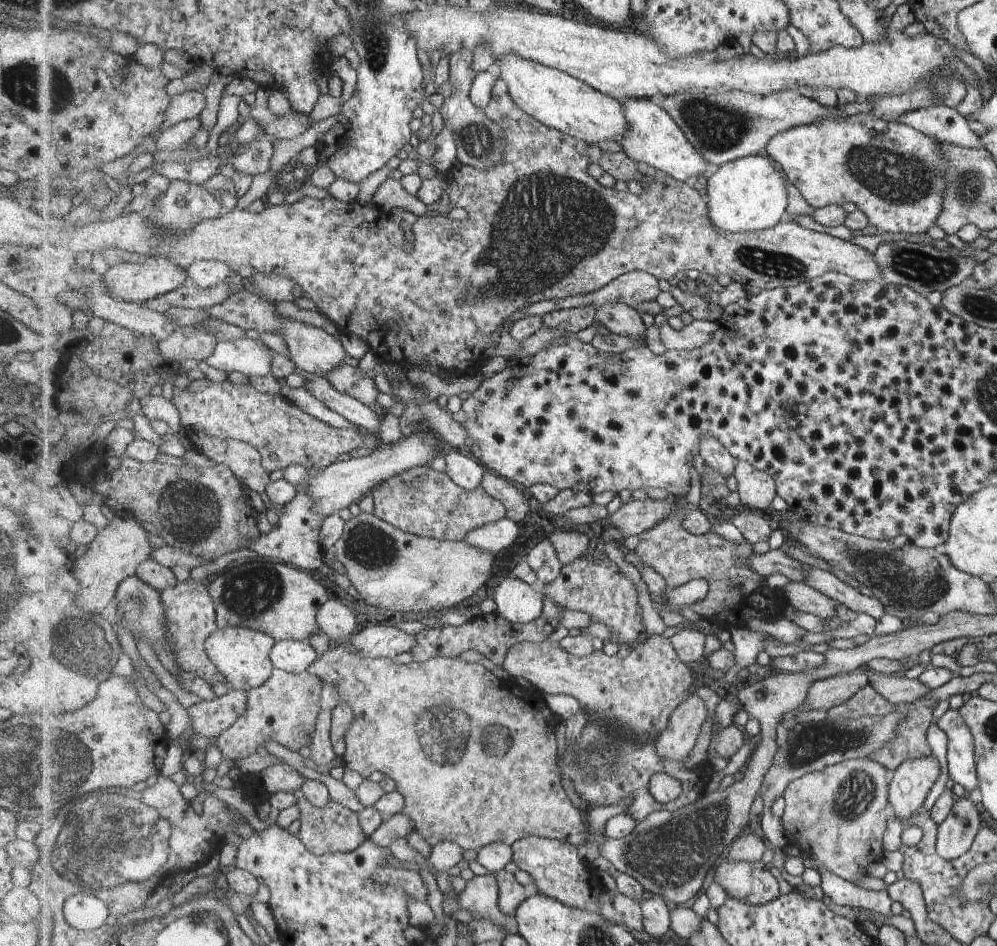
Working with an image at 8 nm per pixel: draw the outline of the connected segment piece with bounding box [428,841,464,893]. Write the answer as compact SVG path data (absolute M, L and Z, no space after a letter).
M444 841L434 846L433 855L428 862L432 872L437 871L438 887L442 893L452 890L451 876L448 876L449 869L453 866L457 867L457 864L463 859L463 852L464 849L452 841Z

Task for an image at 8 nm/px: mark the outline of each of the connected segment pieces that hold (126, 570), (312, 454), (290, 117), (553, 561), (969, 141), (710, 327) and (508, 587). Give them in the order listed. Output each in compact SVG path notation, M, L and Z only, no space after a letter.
M115 515L108 526L99 530L95 540L88 544L88 551L77 560L71 561L75 569L75 584L80 587L81 602L89 610L100 611L109 606L119 590L119 584L136 575L139 566L152 559L154 551L149 540L150 533L135 518Z
M195 380L188 387L176 392L173 402L180 411L184 429L188 431L204 431L211 437L221 439L236 439L256 447L262 454L262 463L268 473L276 469L283 469L293 464L301 464L306 468L320 470L327 469L331 464L337 463L341 454L348 454L355 448L366 448L375 450L379 445L378 437L374 433L364 432L355 428L352 424L348 428L333 428L319 418L313 418L305 414L301 408L289 402L278 394L267 394L259 392L254 384L233 384L231 380L213 382L213 380Z
M259 86L254 91L255 100L250 106L248 117L259 122L265 134L278 139L291 139L307 132L312 127L309 115L292 111L283 116L271 113L266 107L268 89Z
M546 538L530 549L527 561L533 571L546 586L558 580L563 565L553 542Z
M937 103L929 108L905 112L895 118L943 143L951 143L964 148L981 147L980 137L967 126L964 118L953 108Z
M694 320L688 326L677 331L665 322L659 328L662 344L667 350L696 350L706 346L720 330L720 325L715 321Z
M510 575L501 582L494 594L497 614L514 624L531 623L545 611L545 595L538 594L523 580Z

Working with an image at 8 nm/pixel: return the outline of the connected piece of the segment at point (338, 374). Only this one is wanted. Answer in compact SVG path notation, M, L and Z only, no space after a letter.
M343 363L323 376L333 384L333 388L342 394L351 396L366 406L378 409L379 390L375 386L375 380L369 378L361 368L347 366Z

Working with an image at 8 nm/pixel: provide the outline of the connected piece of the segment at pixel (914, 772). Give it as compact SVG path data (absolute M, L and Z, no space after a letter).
M927 755L925 758L901 761L899 764L900 766L897 766L897 769L891 772L888 802L893 808L894 816L905 827L908 826L906 825L907 820L919 810L925 794L933 786L933 782L935 782L935 778L938 778L940 770L939 764L933 755Z

